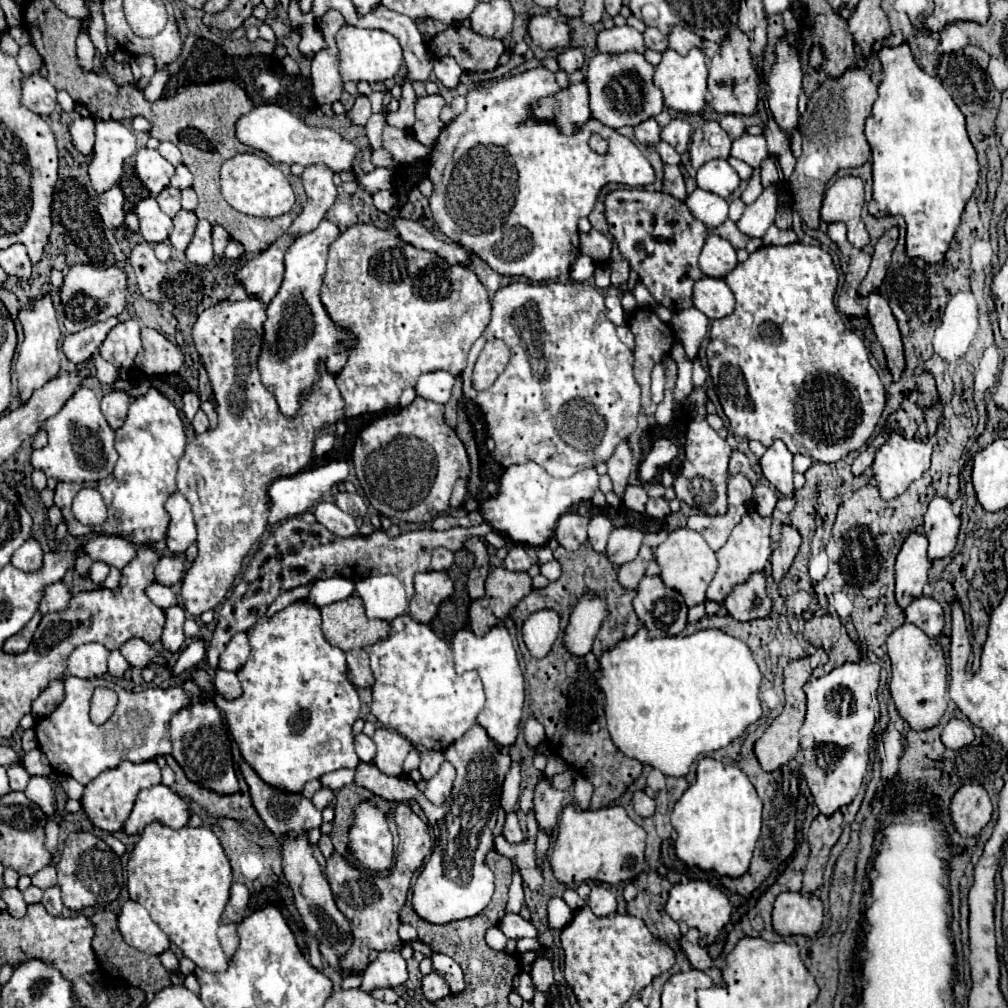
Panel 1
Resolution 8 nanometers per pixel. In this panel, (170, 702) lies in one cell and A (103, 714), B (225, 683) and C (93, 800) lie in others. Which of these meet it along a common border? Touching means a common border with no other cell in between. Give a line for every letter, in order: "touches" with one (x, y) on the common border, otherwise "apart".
A: touches (90, 703)
B: apart
C: touches (117, 767)

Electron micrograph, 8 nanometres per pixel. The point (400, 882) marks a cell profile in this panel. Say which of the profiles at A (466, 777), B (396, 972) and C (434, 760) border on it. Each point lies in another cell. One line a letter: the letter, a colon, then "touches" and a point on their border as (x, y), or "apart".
A: touches (432, 846)
B: touches (389, 950)
C: apart

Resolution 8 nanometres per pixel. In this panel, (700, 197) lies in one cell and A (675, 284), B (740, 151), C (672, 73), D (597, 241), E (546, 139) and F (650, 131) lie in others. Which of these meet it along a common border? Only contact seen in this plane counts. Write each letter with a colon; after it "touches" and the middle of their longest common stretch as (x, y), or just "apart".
A: touches (696, 217)
B: apart
C: apart
D: apart
E: apart
F: apart

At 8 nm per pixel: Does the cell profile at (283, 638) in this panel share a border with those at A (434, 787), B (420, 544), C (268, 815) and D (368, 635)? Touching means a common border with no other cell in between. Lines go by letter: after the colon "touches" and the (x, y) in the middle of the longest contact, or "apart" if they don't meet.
A: apart
B: touches (255, 622)
C: touches (267, 783)
D: touches (337, 647)

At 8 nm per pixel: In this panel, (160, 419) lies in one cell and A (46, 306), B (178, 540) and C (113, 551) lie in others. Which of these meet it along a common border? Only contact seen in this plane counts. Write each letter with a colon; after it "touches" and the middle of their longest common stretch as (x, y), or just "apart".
A: apart
B: touches (168, 513)
C: touches (113, 534)

